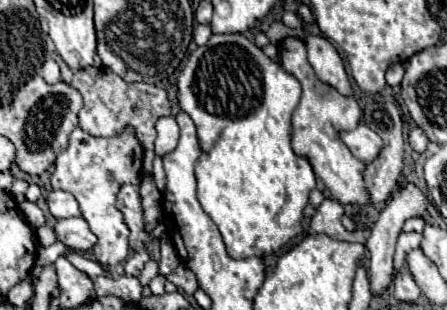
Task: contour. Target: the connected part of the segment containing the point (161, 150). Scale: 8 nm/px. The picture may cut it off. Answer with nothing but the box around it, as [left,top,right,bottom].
[155,118,179,156]

